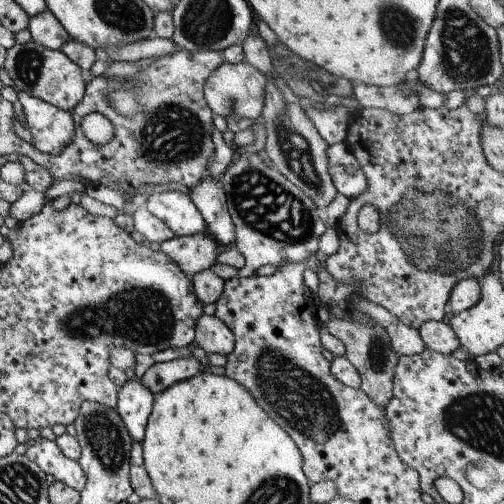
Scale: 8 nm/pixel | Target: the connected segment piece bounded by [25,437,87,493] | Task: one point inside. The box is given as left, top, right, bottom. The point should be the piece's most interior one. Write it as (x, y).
(47, 454)

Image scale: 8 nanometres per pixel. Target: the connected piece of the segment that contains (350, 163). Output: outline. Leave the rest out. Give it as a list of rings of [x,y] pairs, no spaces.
[[[345,141],[329,145],[326,156],[329,164],[328,172],[338,193],[350,200],[365,191],[367,180],[362,167]]]

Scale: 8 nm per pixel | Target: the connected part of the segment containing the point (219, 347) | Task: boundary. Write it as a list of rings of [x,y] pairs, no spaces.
[[[203,313],[195,324],[195,342],[208,354],[218,353],[228,356],[235,347],[235,336],[231,328],[215,314]]]

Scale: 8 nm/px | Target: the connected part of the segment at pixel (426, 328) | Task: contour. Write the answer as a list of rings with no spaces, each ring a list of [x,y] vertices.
[[[443,320],[425,322],[418,330],[426,348],[431,351],[452,355],[461,347],[451,326]]]

